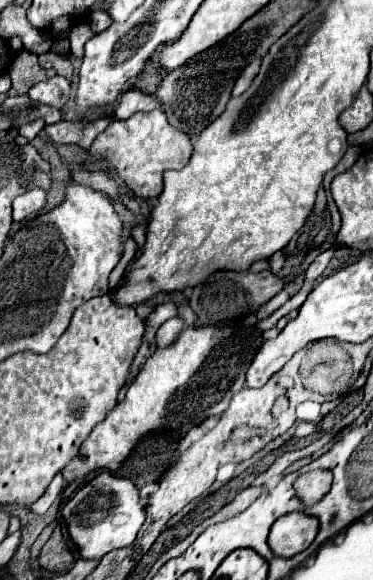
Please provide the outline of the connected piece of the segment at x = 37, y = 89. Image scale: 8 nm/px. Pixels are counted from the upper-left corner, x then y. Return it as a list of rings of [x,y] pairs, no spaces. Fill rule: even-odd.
[[[55,75],[33,85],[27,95],[37,103],[61,109],[69,101],[69,93],[71,93],[71,83],[65,77]]]

